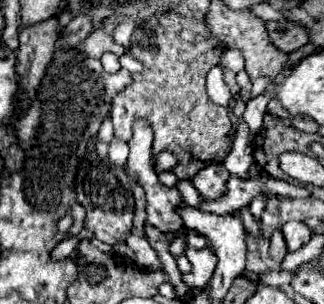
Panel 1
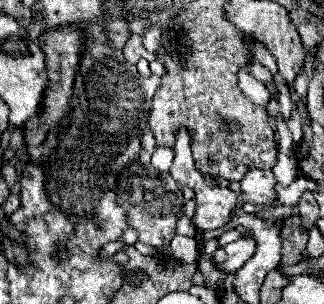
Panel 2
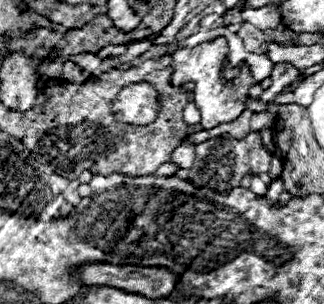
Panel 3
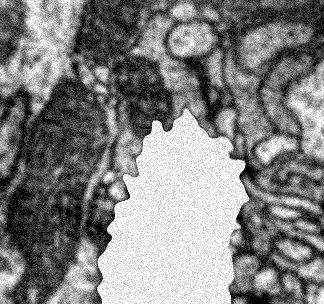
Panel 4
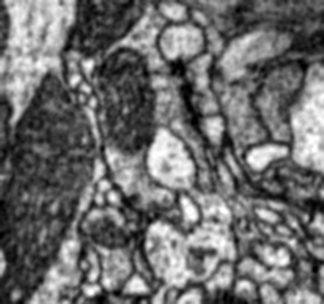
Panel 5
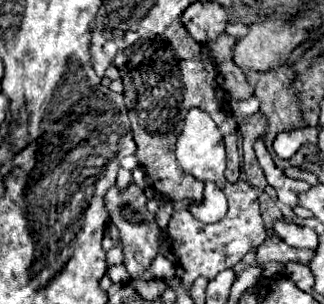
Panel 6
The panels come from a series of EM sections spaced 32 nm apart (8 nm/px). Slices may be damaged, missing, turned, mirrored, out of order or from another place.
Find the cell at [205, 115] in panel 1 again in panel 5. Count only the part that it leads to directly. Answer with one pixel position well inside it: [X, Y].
[137, 91]

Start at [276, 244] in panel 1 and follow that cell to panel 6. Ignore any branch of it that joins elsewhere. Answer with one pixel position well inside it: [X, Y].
[300, 274]

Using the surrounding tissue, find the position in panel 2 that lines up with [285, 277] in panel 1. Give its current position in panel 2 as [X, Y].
[323, 269]

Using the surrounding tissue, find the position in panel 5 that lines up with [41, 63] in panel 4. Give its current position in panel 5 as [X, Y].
[26, 64]

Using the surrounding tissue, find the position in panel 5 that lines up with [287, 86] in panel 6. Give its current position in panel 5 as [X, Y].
[260, 99]

